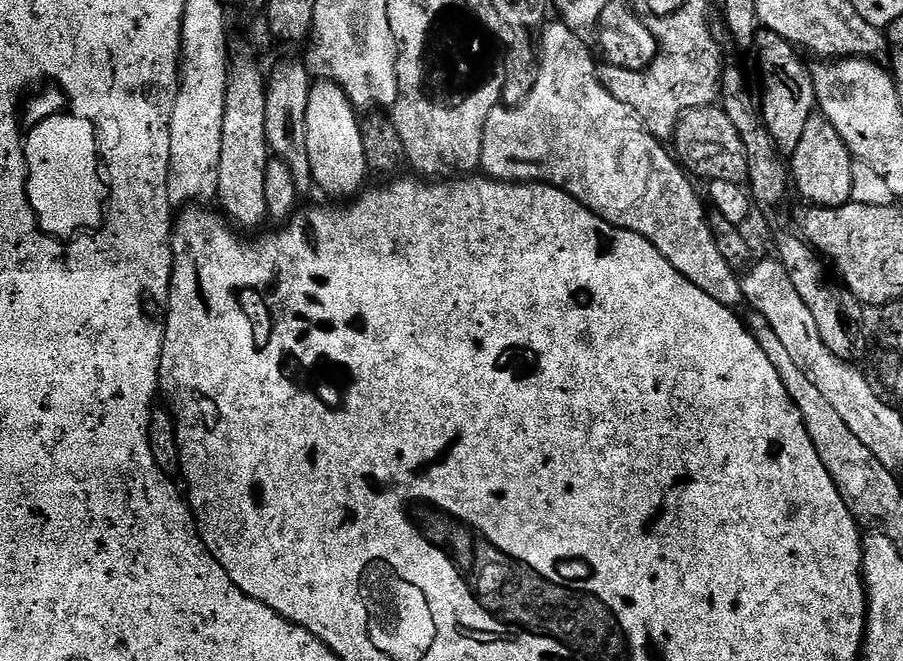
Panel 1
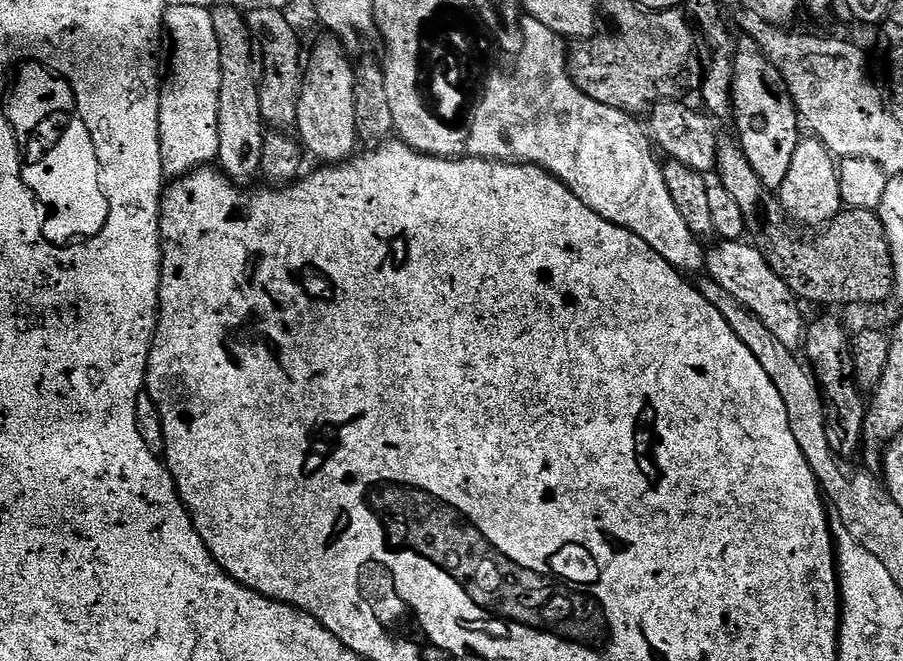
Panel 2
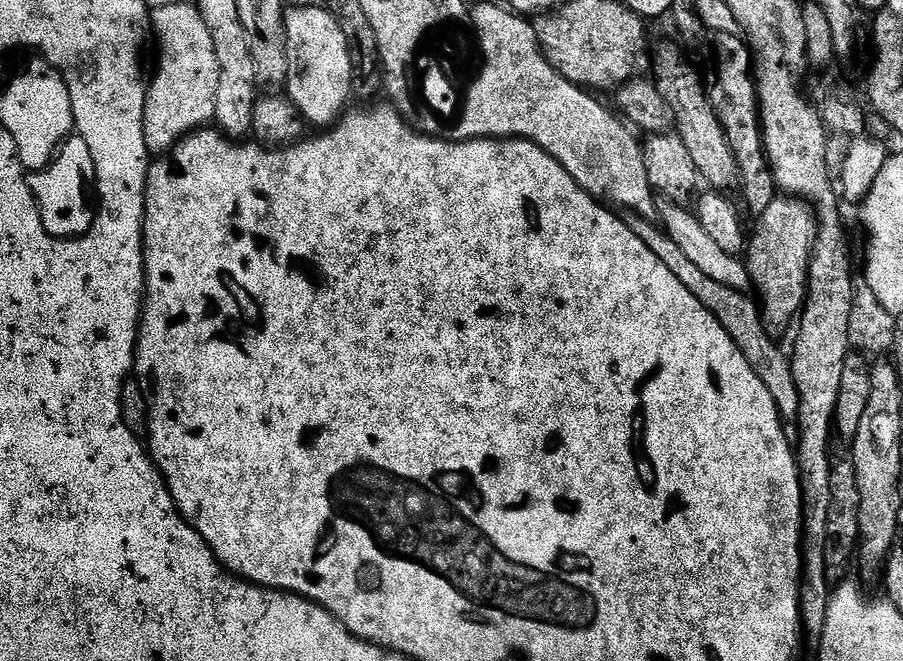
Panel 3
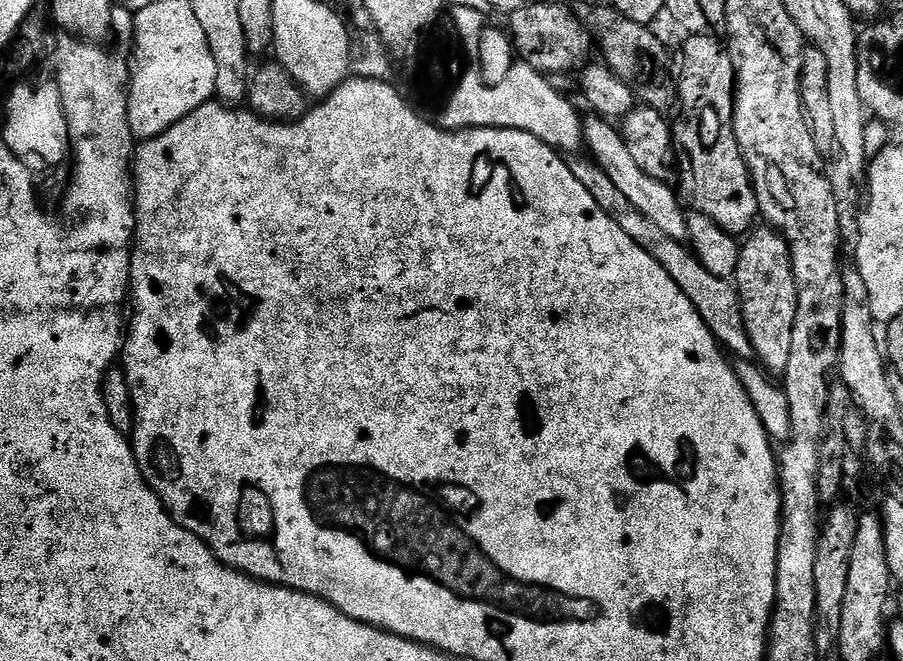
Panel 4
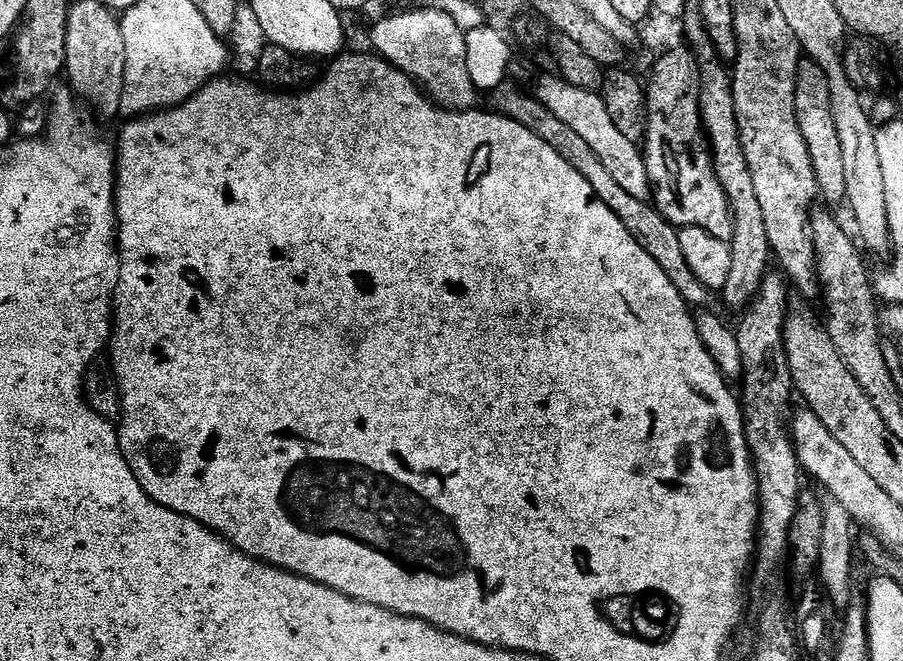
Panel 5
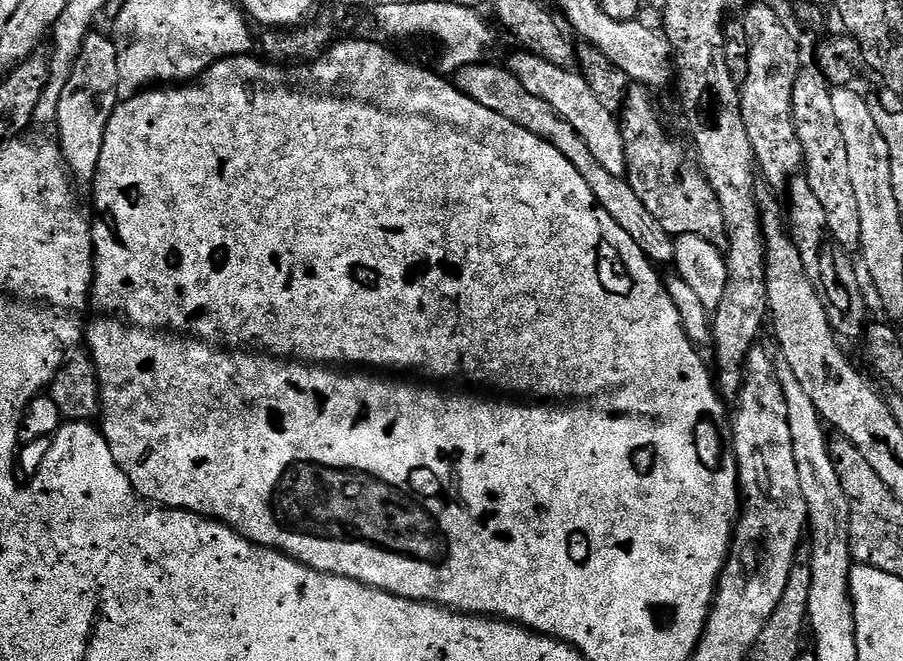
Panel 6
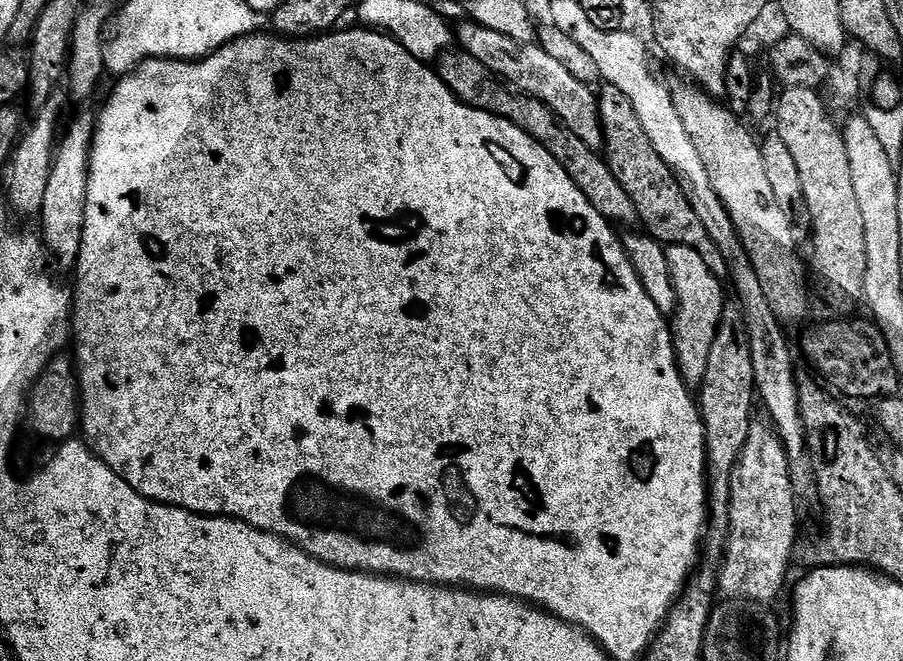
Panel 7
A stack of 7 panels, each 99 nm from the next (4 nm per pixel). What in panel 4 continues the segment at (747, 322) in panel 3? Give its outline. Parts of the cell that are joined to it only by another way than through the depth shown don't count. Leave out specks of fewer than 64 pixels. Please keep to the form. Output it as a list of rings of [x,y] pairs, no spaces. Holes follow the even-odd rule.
[[[579,156],[569,159],[568,165],[574,178],[578,178],[578,182],[582,182],[582,186],[586,186],[586,190],[590,190],[594,202],[598,202],[598,206],[602,206],[602,210],[606,210],[606,214],[610,214],[610,218],[614,218],[614,222],[618,222],[618,226],[622,226],[622,230],[626,230],[626,234],[630,234],[630,238],[634,238],[634,242],[638,242],[638,246],[642,246],[642,250],[649,252],[660,263],[662,270],[666,270],[666,274],[670,274],[670,278],[674,279],[674,282],[678,282],[679,289],[690,298],[690,302],[698,310],[699,316],[706,322],[708,329],[716,336],[721,345],[729,353],[734,352],[733,355],[739,359],[751,359],[755,355],[755,351],[745,326],[741,298],[736,292],[735,285],[706,270],[706,266],[702,266],[702,262],[687,243],[670,238],[658,226],[654,226],[654,222],[650,222],[650,218],[642,215],[632,205],[630,198],[626,198],[626,194],[622,194],[622,190],[618,190],[618,186],[614,186],[614,182],[610,182],[610,178],[595,159],[588,157],[587,160],[586,157]]]

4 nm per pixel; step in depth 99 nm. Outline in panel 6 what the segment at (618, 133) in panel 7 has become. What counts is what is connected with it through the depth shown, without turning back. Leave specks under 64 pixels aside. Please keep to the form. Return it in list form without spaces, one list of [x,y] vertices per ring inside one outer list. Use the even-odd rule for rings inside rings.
[[[633,83],[628,89],[628,97],[618,113],[622,142],[626,146],[626,179],[628,185],[638,194],[638,199],[658,221],[658,226],[673,238],[686,234],[698,234],[706,238],[710,246],[727,249],[726,222],[722,222],[722,206],[708,185],[703,172],[694,167],[693,161],[684,153],[684,148],[676,140],[668,137],[666,129],[660,125],[660,116],[652,105],[649,89],[643,84]]]

